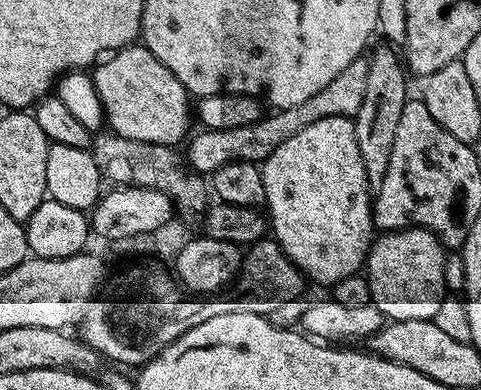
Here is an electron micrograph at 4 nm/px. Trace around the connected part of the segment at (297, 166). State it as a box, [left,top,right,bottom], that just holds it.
[260,117,375,287]

